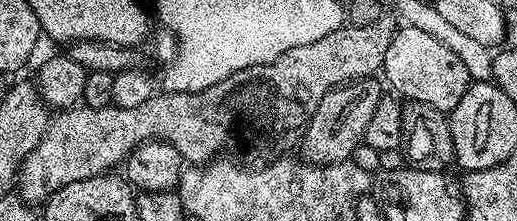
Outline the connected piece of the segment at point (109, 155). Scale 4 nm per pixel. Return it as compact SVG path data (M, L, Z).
M383 19L372 23L368 27L356 27L355 25L346 23L341 29L332 31L329 37L324 39L316 39L316 43L304 43L304 47L292 47L292 51L288 51L283 57L276 58L272 63L264 63L263 65L253 65L246 67L240 71L236 71L232 75L228 75L228 79L224 79L220 83L216 83L212 87L208 87L203 93L168 93L165 91L159 92L157 95L150 97L144 103L140 103L136 107L120 107L111 103L103 109L88 109L85 107L75 107L72 109L61 110L51 120L49 127L46 128L46 133L40 139L40 143L36 143L36 147L24 159L22 168L18 170L16 178L16 193L23 201L27 203L44 203L48 198L62 187L68 187L70 183L75 183L76 180L84 180L98 174L105 174L107 171L113 170L113 165L121 166L127 155L138 145L142 145L146 141L166 141L172 147L176 147L176 151L180 151L183 162L190 165L205 165L207 161L217 158L219 155L234 155L234 152L243 153L246 157L255 157L255 162L269 163L276 161L280 157L285 157L291 152L290 148L297 146L301 142L305 132L306 124L310 121L310 117L316 111L316 107L320 107L320 99L324 99L324 95L328 95L328 91L339 85L348 85L352 81L359 81L365 77L374 77L379 72L384 63L384 55L388 55L388 43L392 43L396 29L395 26L390 26L389 20Z

